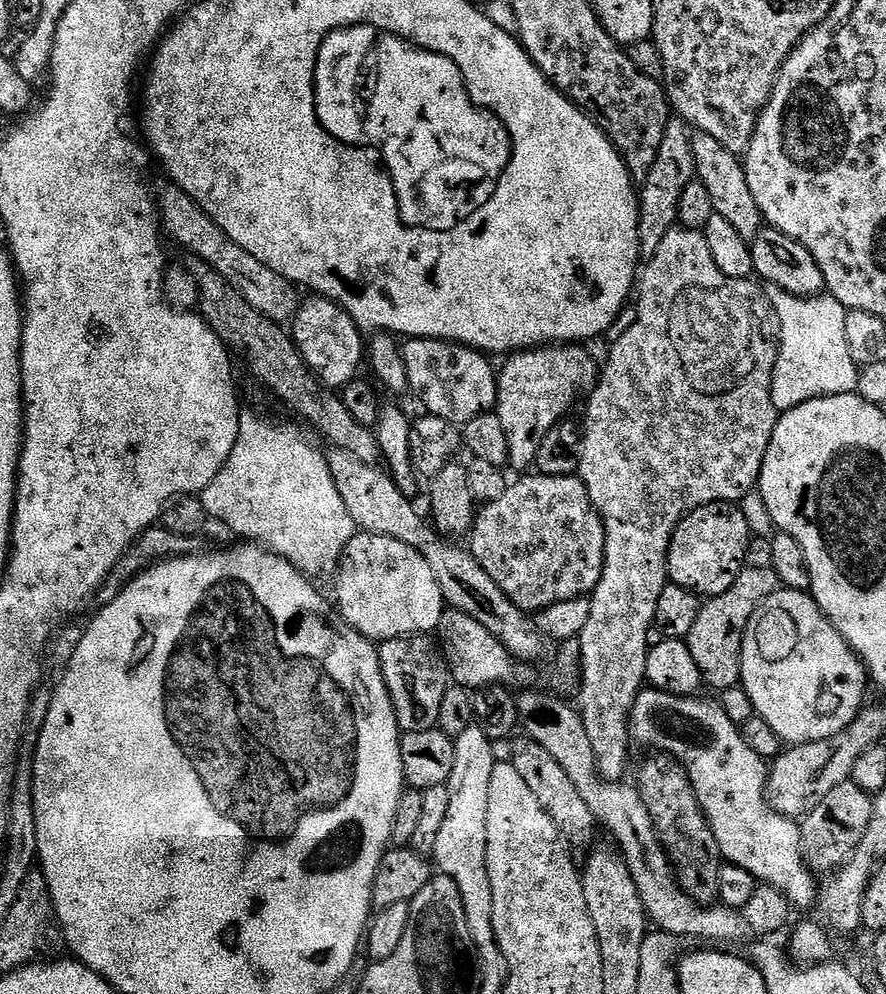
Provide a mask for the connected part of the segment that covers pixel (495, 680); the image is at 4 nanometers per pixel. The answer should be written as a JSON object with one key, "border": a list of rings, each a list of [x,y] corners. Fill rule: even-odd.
{"border":[[[447,609],[437,628],[438,642],[448,665],[449,677],[459,688],[470,692],[486,687],[528,688],[534,680],[534,672],[527,663],[516,661],[504,646],[484,626],[468,614]]]}

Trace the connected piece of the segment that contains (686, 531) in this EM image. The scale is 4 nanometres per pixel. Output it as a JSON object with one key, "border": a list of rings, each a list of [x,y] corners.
{"border":[[[731,503],[707,504],[688,513],[676,533],[668,551],[668,578],[673,585],[695,593],[700,598],[726,594],[740,577],[748,556],[750,533],[748,523],[739,507]]]}

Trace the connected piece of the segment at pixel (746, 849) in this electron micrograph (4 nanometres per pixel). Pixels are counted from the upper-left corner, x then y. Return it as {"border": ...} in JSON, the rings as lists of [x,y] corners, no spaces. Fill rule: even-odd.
{"border":[[[645,687],[638,694],[638,698],[632,707],[632,717],[628,720],[628,726],[632,730],[633,741],[635,741],[637,745],[641,744],[644,748],[652,748],[648,750],[651,750],[653,753],[672,756],[679,764],[681,764],[681,766],[684,767],[686,774],[690,778],[690,782],[694,786],[694,794],[702,806],[704,816],[708,820],[708,825],[710,825],[714,830],[714,838],[720,847],[721,857],[723,857],[729,865],[740,867],[742,870],[748,871],[761,885],[769,888],[777,888],[777,890],[788,899],[788,903],[792,905],[793,909],[800,910],[800,908],[808,908],[812,903],[815,905],[818,900],[818,888],[816,892],[816,881],[818,881],[818,876],[811,870],[811,868],[808,867],[804,858],[801,825],[797,823],[795,819],[778,814],[774,811],[774,809],[772,809],[771,804],[768,802],[768,777],[770,775],[769,765],[758,755],[758,753],[754,751],[754,749],[751,748],[750,745],[748,745],[743,731],[741,731],[738,725],[736,725],[736,723],[727,716],[723,703],[716,701],[715,704],[712,700],[698,699],[699,698],[672,696],[670,693],[660,692],[659,689],[654,687]]]}

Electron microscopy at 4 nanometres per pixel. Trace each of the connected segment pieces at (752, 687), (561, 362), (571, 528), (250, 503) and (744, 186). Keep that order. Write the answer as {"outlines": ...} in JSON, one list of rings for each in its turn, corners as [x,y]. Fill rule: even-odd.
{"outlines":[[[[778,590],[748,624],[740,655],[740,684],[753,704],[755,715],[763,719],[785,745],[797,746],[822,743],[845,732],[865,707],[864,695],[870,689],[870,677],[860,657],[844,641],[842,634],[834,630],[811,594]]],[[[565,345],[565,346],[545,346],[539,349],[528,349],[527,352],[513,353],[504,363],[504,368],[501,367],[499,374],[497,375],[497,390],[496,390],[496,407],[494,409],[497,414],[503,428],[503,432],[506,434],[506,440],[508,440],[509,446],[509,467],[511,469],[522,470],[521,472],[529,471],[536,463],[538,450],[541,449],[542,442],[545,441],[546,435],[553,429],[558,423],[561,423],[567,416],[565,416],[568,410],[573,406],[576,398],[585,390],[589,391],[597,381],[598,368],[594,366],[594,362],[591,356],[585,351],[586,348],[581,345]]],[[[528,474],[523,478],[508,486],[502,498],[479,509],[470,533],[470,551],[513,604],[523,612],[539,614],[556,603],[587,597],[598,586],[604,569],[604,522],[594,510],[579,475]]],[[[248,410],[240,413],[238,442],[230,458],[218,478],[214,478],[198,498],[213,521],[221,520],[234,535],[244,539],[241,541],[251,542],[287,560],[308,578],[331,577],[339,569],[348,543],[358,533],[350,510],[346,510],[346,502],[342,502],[342,494],[338,494],[338,486],[334,486],[327,455],[320,453],[310,441],[303,440],[294,429],[284,424],[271,424],[266,417]]],[[[696,132],[691,139],[695,179],[700,181],[702,186],[706,186],[714,212],[726,218],[742,239],[747,242],[753,241],[765,227],[765,222],[764,216],[758,210],[758,202],[754,202],[754,194],[750,194],[750,184],[746,182],[741,157],[722,146],[722,142],[710,138],[705,132]]]]}

